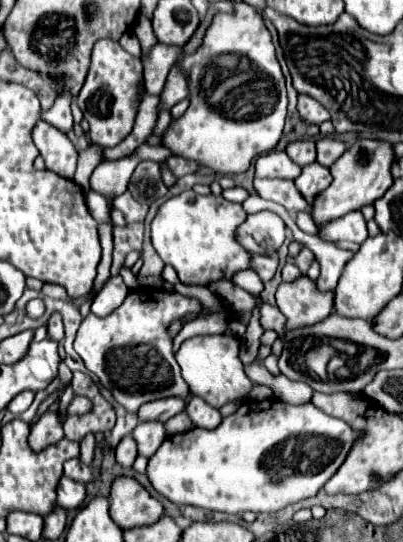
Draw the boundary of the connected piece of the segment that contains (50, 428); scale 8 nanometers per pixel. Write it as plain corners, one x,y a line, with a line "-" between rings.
59,410
43,412
37,420
37,424
31,428
29,436
29,446
33,450
43,450
49,444
55,444
57,440
63,438
63,414

